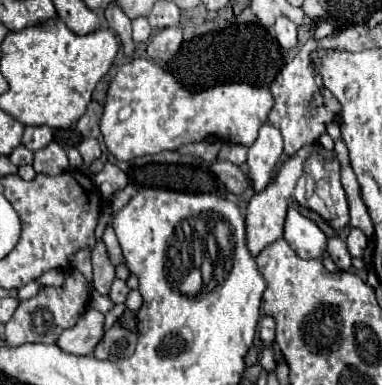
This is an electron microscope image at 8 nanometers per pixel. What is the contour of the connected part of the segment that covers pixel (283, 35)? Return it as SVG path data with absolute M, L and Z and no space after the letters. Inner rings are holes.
M285 16L277 18L273 32L275 32L275 38L285 52L289 52L297 46L297 26L289 18L285 18Z

